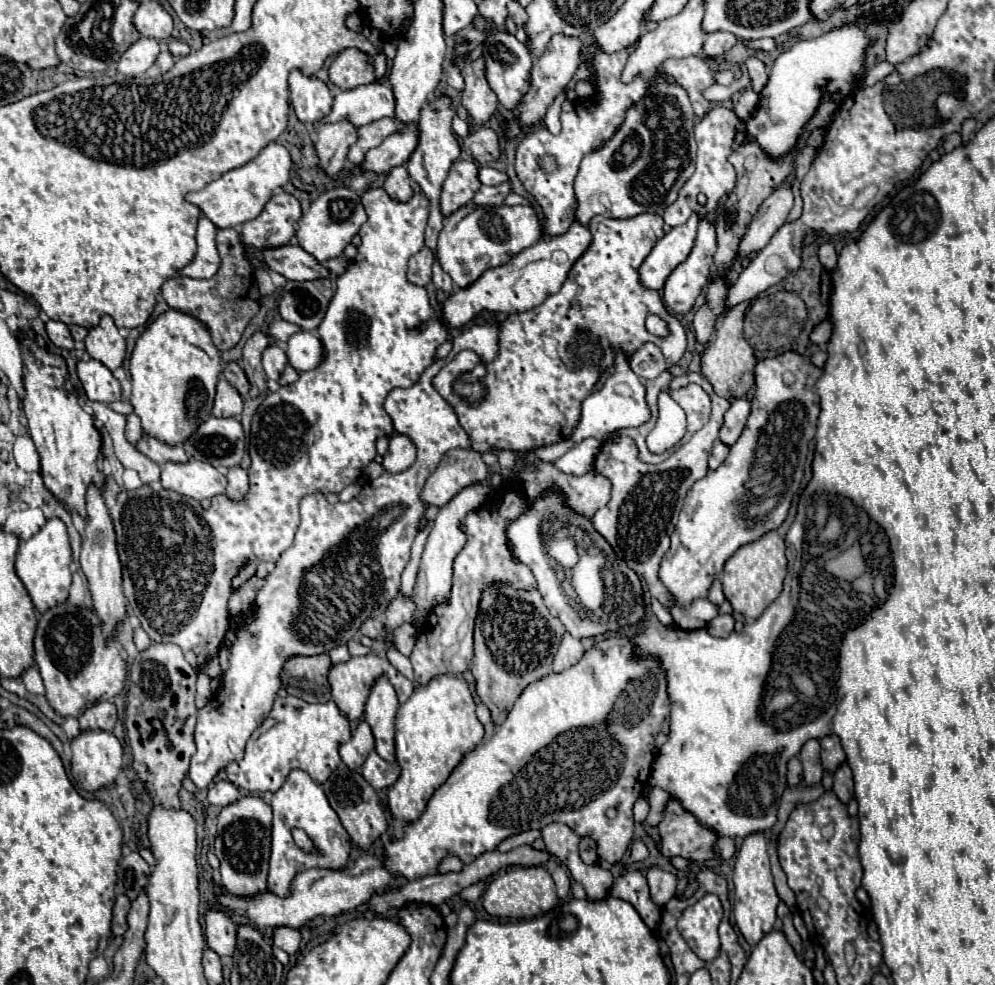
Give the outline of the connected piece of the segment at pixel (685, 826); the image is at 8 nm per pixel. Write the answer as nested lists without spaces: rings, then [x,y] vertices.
[[[670,799],[664,819],[658,825],[664,857],[684,857],[692,861],[714,859],[714,843],[718,835],[700,825],[692,813],[686,813],[678,801]]]

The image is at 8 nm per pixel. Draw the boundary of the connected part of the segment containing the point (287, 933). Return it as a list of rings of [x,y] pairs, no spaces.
[[[282,927],[274,935],[274,945],[280,947],[282,951],[286,951],[288,955],[294,955],[298,951],[298,945],[300,945],[300,933],[298,931],[290,931],[288,927]]]

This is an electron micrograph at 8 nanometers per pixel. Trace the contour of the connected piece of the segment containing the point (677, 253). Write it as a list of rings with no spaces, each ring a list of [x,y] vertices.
[[[692,213],[684,225],[672,227],[672,231],[666,233],[654,245],[654,249],[640,267],[640,279],[644,287],[660,291],[666,277],[674,271],[674,267],[680,265],[690,255],[696,239],[698,221],[700,221],[698,213]]]

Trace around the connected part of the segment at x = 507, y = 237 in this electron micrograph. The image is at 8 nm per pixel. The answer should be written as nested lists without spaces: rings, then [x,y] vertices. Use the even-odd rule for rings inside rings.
[[[512,193],[504,199],[504,205],[494,207],[490,211],[472,205],[472,207],[462,207],[456,213],[448,215],[444,229],[440,231],[440,237],[438,237],[436,253],[438,253],[440,265],[452,277],[454,285],[464,289],[472,285],[482,275],[484,269],[506,265],[512,257],[532,247],[542,237],[544,237],[544,229],[534,209],[528,205],[524,197]],[[508,205],[516,205],[516,207],[508,207]]]

